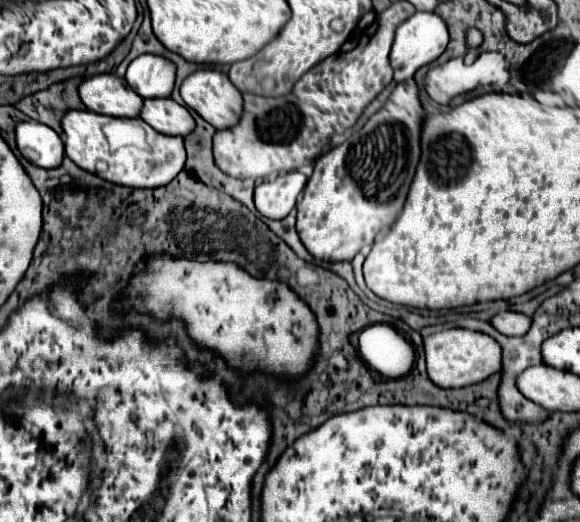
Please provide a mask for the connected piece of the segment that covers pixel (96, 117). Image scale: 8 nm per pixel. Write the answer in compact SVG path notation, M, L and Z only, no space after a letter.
M73 111L65 115L63 121L63 131L67 135L65 139L65 153L67 157L79 165L81 169L99 175L105 181L111 181L115 185L125 185L125 187L143 187L143 189L157 189L167 183L171 183L183 169L185 165L185 145L183 137L171 137L157 133L153 127L145 125L147 131L147 141L151 143L153 151L137 149L137 151L109 151L109 145L101 133L101 127L109 123L111 117L93 113L93 111Z

